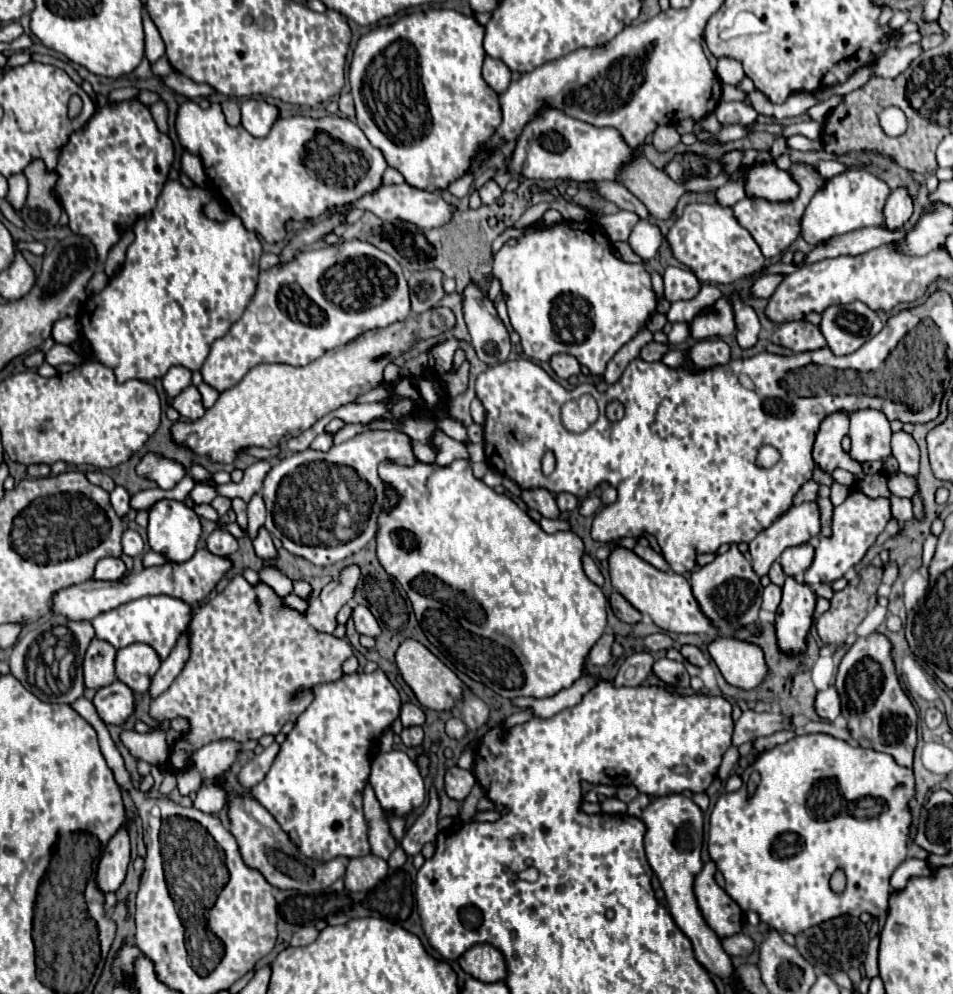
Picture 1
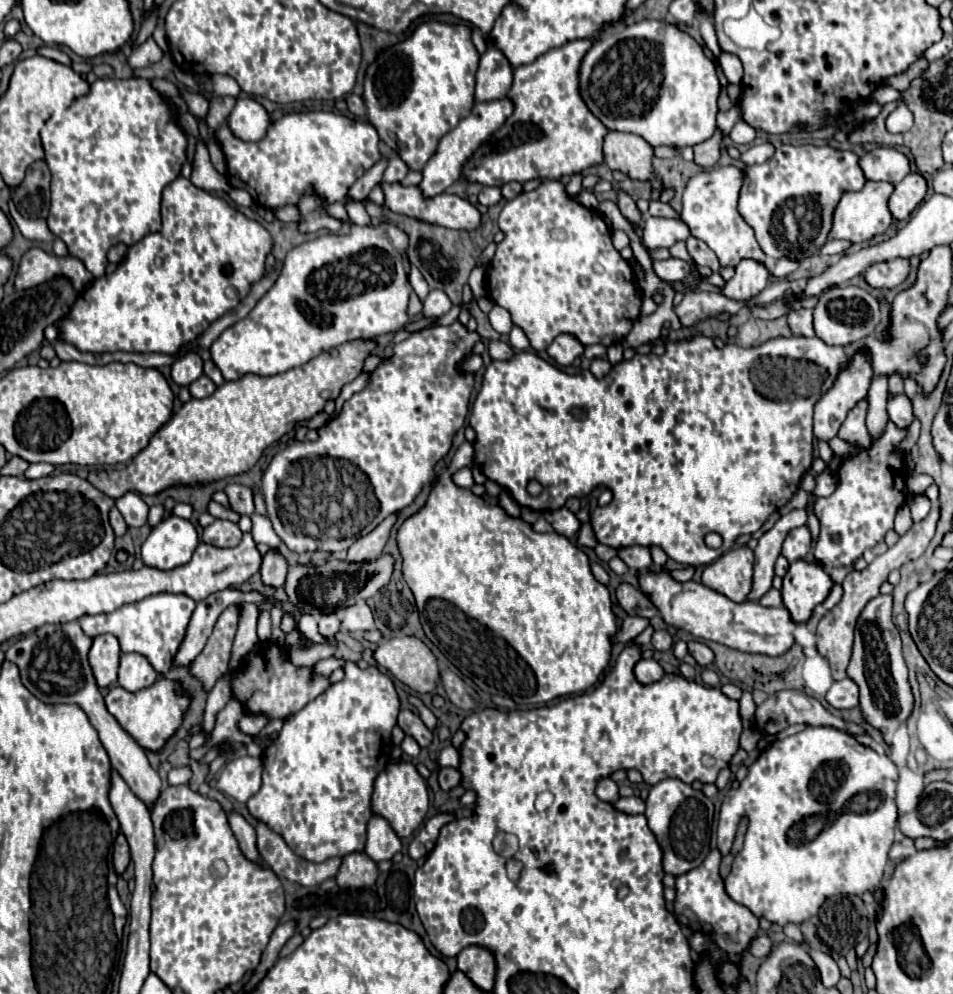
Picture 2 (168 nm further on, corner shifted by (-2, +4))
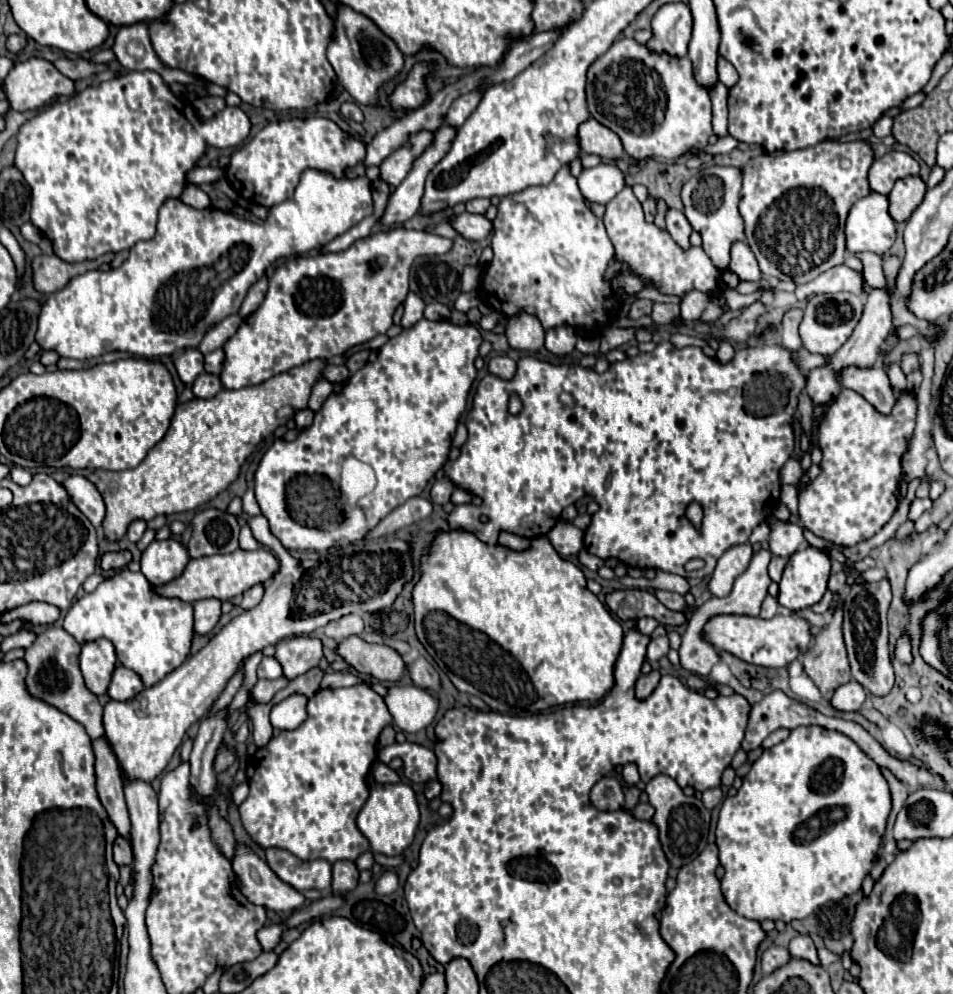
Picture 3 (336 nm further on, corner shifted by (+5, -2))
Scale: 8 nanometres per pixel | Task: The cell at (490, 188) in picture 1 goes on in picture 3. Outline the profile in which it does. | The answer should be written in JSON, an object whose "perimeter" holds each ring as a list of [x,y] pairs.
{"perimeter":[[[477,198],[477,200],[469,200],[465,204],[467,212],[473,212],[473,214],[485,214],[487,208],[489,208],[489,200],[487,198]]]}

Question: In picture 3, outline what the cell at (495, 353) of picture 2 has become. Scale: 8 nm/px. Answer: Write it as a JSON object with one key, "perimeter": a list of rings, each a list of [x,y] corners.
{"perimeter":[[[495,356],[489,362],[489,372],[501,380],[511,380],[515,376],[515,370],[517,370],[517,362],[511,360],[509,356]]]}

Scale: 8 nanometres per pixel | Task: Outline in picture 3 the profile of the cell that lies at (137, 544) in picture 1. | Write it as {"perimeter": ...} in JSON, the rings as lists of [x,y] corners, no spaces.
{"perimeter":[[[73,474],[63,480],[63,488],[67,490],[71,502],[89,518],[89,522],[95,528],[101,528],[101,522],[105,518],[105,504],[95,484],[81,474]]]}

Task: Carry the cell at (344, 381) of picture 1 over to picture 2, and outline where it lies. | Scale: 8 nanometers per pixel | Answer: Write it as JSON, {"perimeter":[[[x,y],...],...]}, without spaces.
{"perimeter":[[[372,338],[352,340],[284,374],[246,374],[240,380],[224,382],[212,396],[186,402],[172,420],[152,436],[150,444],[128,464],[128,468],[90,470],[88,482],[106,496],[120,498],[120,494],[128,490],[156,494],[172,484],[210,482],[248,472],[272,442],[278,442],[300,422],[322,412],[326,400],[336,400],[340,390],[364,372],[364,362],[376,346]]]}

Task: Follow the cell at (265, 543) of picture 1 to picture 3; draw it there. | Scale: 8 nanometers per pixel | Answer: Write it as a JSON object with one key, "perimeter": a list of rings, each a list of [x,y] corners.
{"perimeter":[[[253,586],[249,588],[245,594],[243,594],[243,600],[241,600],[241,608],[243,610],[249,610],[249,608],[255,608],[259,602],[261,602],[261,592],[263,592],[263,586]]]}

